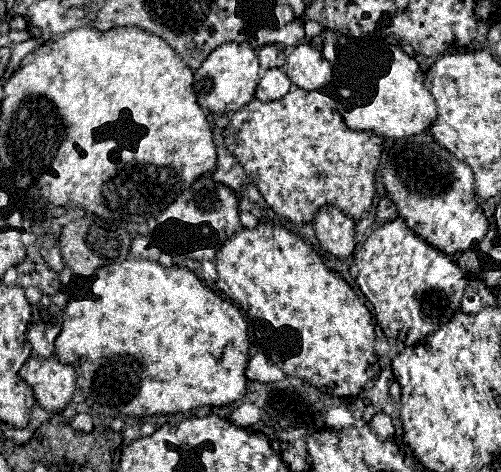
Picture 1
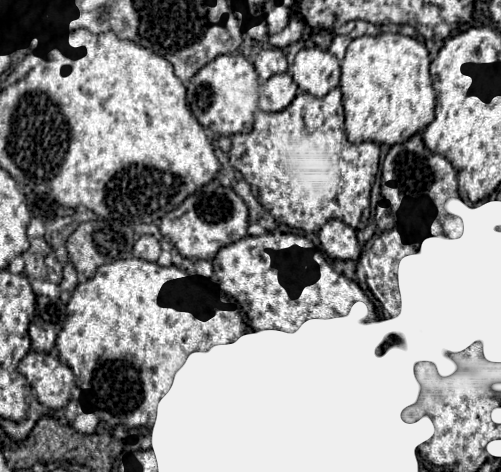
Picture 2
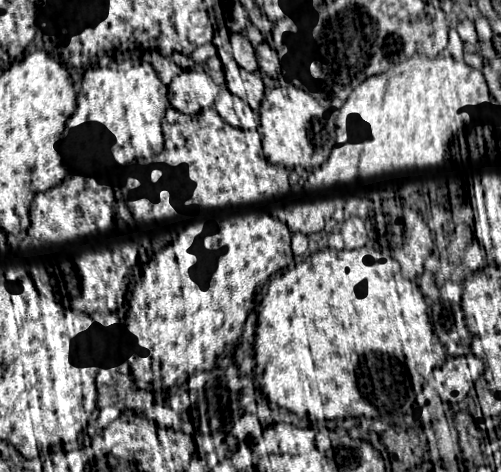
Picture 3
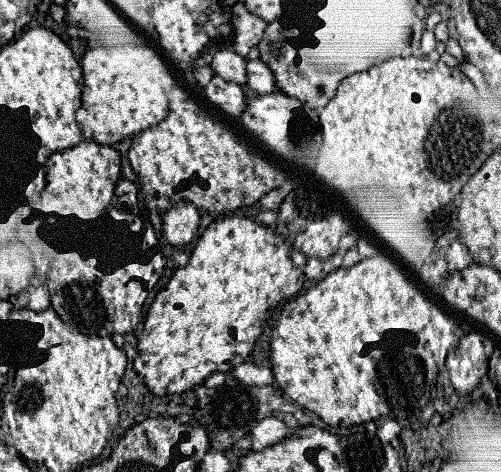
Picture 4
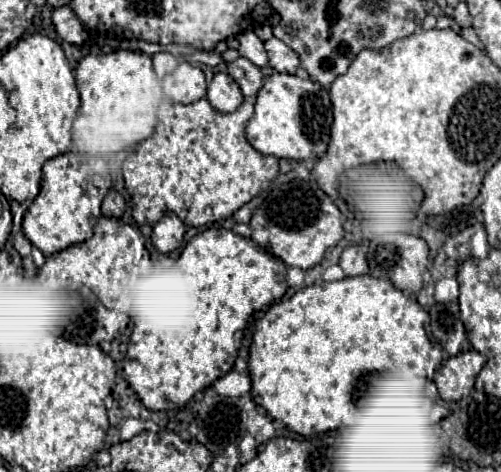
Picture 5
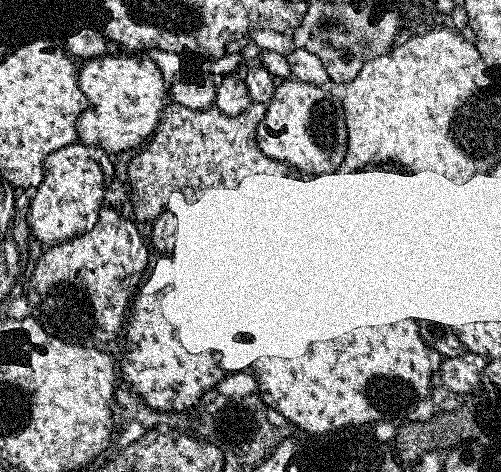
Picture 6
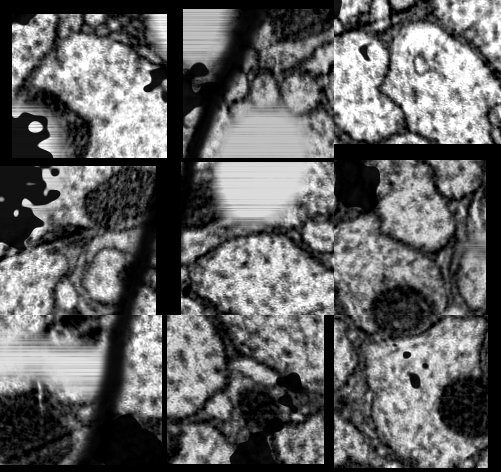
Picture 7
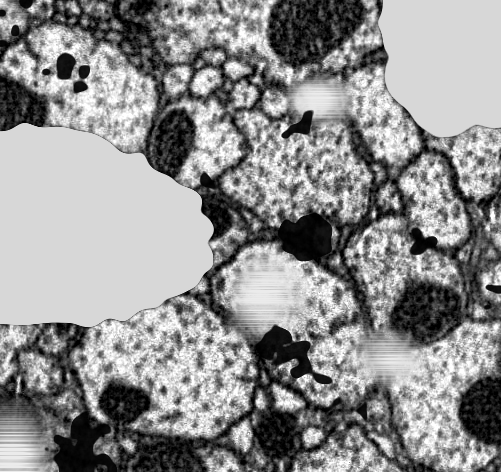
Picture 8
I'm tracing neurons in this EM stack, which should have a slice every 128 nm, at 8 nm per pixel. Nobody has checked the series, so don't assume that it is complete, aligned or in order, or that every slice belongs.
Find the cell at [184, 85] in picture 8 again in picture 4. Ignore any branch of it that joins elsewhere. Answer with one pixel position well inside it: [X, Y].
[261, 78]

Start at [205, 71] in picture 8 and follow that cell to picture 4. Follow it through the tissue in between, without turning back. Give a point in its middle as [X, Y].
[233, 68]

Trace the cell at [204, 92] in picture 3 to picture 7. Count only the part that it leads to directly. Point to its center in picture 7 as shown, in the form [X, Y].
[298, 92]

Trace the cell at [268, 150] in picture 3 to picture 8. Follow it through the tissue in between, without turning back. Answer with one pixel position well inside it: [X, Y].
[193, 142]

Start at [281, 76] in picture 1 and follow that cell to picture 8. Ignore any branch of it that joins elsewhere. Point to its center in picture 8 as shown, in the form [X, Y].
[274, 102]

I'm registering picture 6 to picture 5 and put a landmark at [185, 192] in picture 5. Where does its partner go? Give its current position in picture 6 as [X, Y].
[188, 190]

